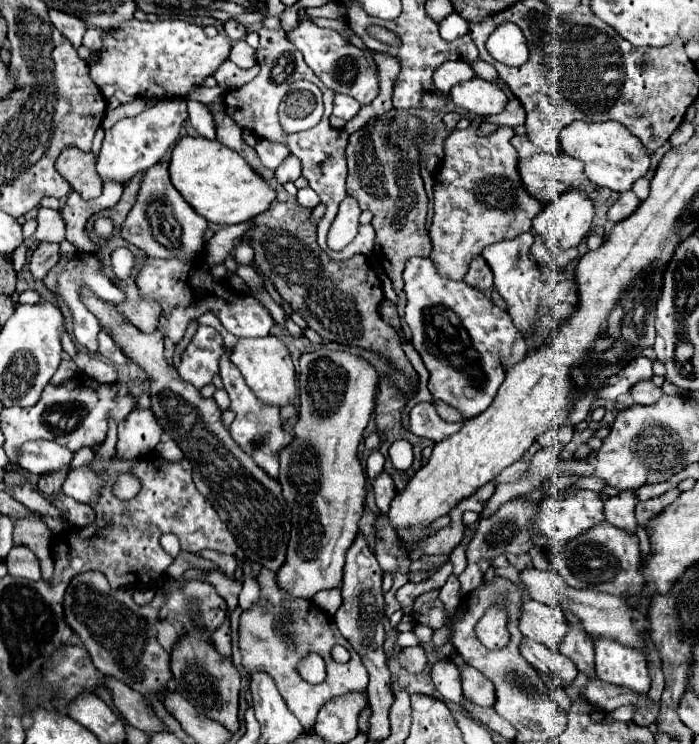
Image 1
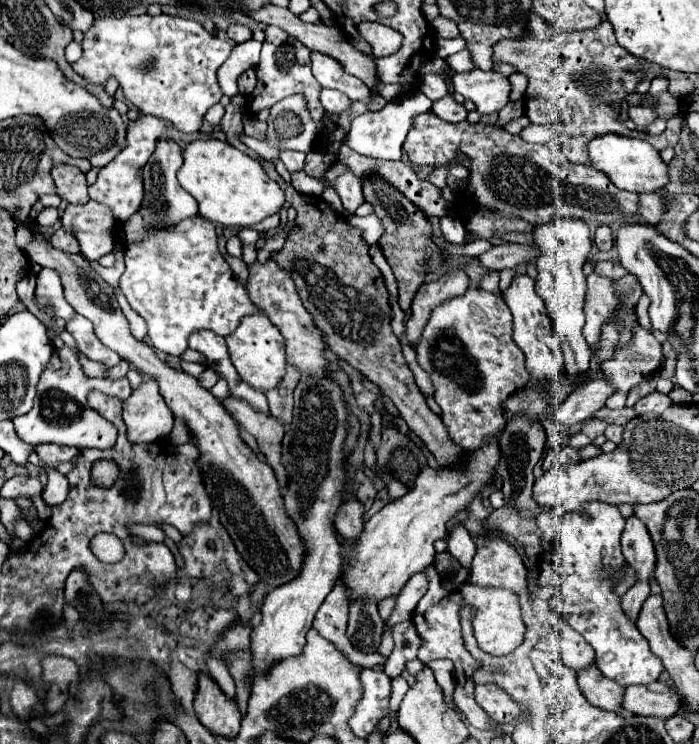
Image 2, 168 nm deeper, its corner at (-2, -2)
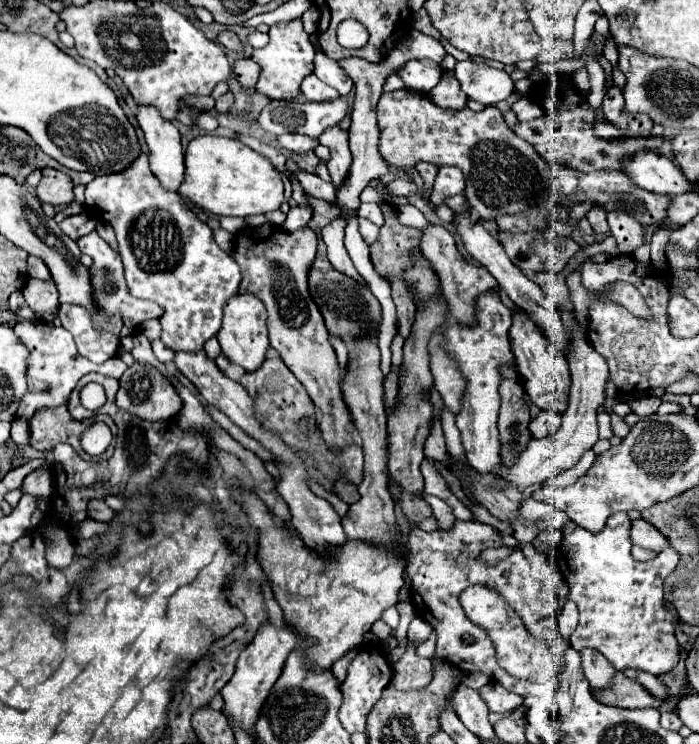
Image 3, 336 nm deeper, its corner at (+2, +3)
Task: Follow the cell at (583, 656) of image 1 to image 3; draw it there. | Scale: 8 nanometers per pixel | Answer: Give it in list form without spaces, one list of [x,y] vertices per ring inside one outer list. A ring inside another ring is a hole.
[[[621,672],[615,674],[613,682],[609,688],[605,690],[595,690],[593,696],[601,702],[601,704],[611,704],[617,708],[659,708],[659,700],[651,698],[647,694],[647,690],[641,690],[641,686],[633,680],[629,680],[627,676],[623,676]]]

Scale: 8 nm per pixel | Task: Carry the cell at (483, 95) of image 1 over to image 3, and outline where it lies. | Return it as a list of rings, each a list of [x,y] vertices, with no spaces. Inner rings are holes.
[[[483,60],[457,62],[453,74],[459,80],[463,92],[483,106],[501,102],[515,92],[511,76],[505,70],[497,70]]]

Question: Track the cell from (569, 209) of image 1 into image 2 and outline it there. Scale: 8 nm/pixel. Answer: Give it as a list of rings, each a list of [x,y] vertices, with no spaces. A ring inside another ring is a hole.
[[[557,219],[549,225],[539,225],[533,229],[535,243],[541,247],[541,257],[537,259],[537,279],[535,279],[535,291],[545,301],[549,317],[555,327],[555,335],[561,343],[565,365],[567,365],[567,377],[571,383],[581,383],[581,375],[591,369],[593,351],[583,339],[583,299],[585,299],[585,275],[583,275],[583,263],[591,251],[591,231],[585,221],[579,219]]]

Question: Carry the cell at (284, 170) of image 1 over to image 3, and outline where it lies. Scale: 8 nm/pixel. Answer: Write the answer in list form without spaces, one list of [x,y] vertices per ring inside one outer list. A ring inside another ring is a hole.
[[[283,134],[283,136],[277,136],[275,140],[275,146],[279,146],[285,152],[309,152],[317,144],[319,144],[317,140],[303,138],[301,134]]]

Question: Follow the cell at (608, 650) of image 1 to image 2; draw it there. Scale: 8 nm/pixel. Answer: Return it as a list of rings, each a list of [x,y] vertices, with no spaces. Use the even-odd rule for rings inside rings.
[[[600,501],[587,503],[583,514],[565,513],[559,525],[561,553],[559,557],[551,557],[557,563],[549,565],[549,557],[545,557],[545,553],[537,559],[537,563],[541,571],[539,583],[561,589],[561,593],[551,599],[553,611],[577,633],[581,633],[595,649],[595,665],[599,671],[619,685],[629,687],[657,681],[663,671],[663,663],[651,653],[647,639],[625,615],[621,597],[615,595],[613,571],[625,565],[619,545],[623,523],[625,519],[617,507]]]

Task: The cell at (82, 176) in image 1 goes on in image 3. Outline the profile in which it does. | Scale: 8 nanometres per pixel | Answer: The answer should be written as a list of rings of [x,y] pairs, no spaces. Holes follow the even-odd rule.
[[[43,168],[41,170],[43,178],[37,186],[37,198],[41,202],[49,202],[49,204],[71,204],[75,200],[73,196],[73,180],[69,178],[67,172],[61,172],[61,170],[55,170],[55,168]]]

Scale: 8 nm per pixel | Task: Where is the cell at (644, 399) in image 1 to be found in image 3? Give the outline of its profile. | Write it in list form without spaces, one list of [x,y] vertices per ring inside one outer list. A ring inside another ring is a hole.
[[[639,396],[631,402],[631,412],[639,414],[639,416],[655,414],[659,404],[661,404],[661,398],[657,398],[657,396]]]

